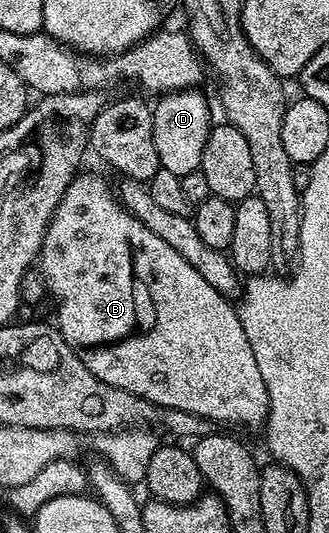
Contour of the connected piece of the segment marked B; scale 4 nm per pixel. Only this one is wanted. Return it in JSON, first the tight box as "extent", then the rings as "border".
{"extent":[40,172,270,427],"border":[[[85,172],[75,174],[72,184],[64,192],[46,229],[40,255],[40,273],[46,279],[49,297],[51,299],[54,297],[58,301],[58,319],[56,319],[58,330],[64,336],[66,343],[80,356],[80,360],[84,360],[88,372],[104,380],[104,384],[124,388],[124,392],[132,392],[144,400],[155,402],[158,406],[208,417],[217,424],[227,422],[230,426],[261,427],[265,423],[266,416],[270,412],[268,388],[264,388],[264,376],[260,376],[256,356],[252,356],[252,344],[248,344],[248,336],[244,336],[244,328],[238,319],[235,303],[227,295],[216,292],[216,288],[212,288],[212,284],[208,284],[208,280],[204,280],[204,276],[200,276],[200,272],[196,272],[196,268],[192,268],[192,264],[188,264],[188,260],[184,260],[184,256],[180,256],[180,252],[176,252],[172,244],[160,240],[156,232],[152,232],[140,219],[132,216],[132,212],[128,212],[118,201],[112,186],[109,186],[100,175],[85,174]]]}

